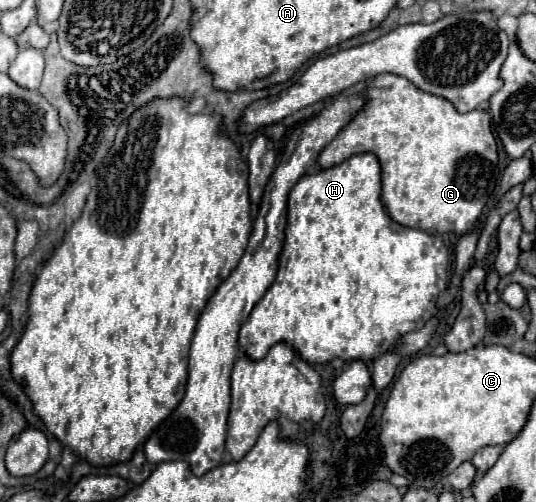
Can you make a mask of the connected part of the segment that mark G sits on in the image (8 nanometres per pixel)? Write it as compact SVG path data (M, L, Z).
M381 74L367 84L367 104L319 154L319 166L331 168L353 154L371 152L381 162L381 200L401 226L439 234L467 234L491 198L499 164L497 142L485 110L461 114L441 96L417 90L407 78Z

